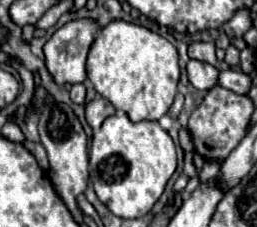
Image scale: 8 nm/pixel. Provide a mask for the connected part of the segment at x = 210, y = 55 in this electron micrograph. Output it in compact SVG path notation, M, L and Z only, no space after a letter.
M191 43L189 45L189 57L197 59L197 61L211 63L211 65L217 65L215 45L213 43Z

